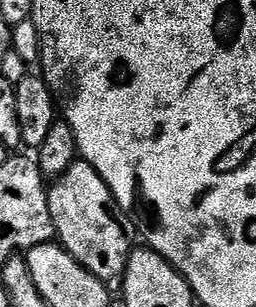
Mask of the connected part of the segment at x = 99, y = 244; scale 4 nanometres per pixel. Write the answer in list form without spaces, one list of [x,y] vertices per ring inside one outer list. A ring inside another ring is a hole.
[[[83,158],[58,175],[47,187],[49,213],[53,217],[58,242],[93,277],[108,285],[119,285],[133,250],[133,242],[127,236],[125,216],[117,205],[109,185]]]

